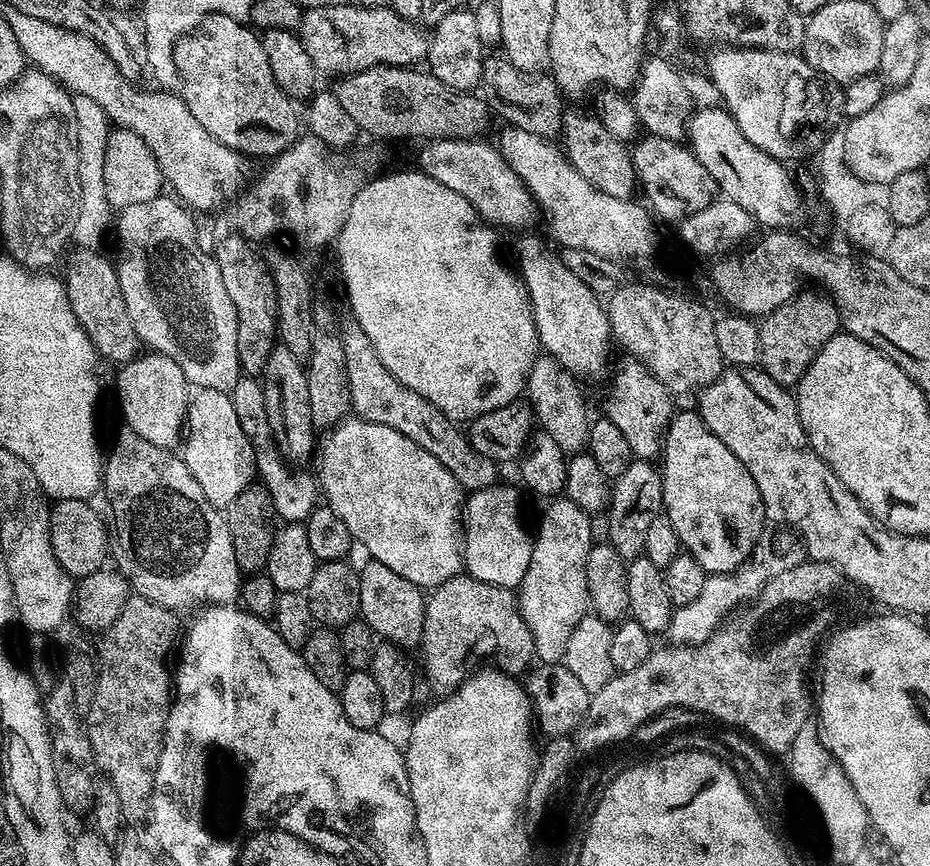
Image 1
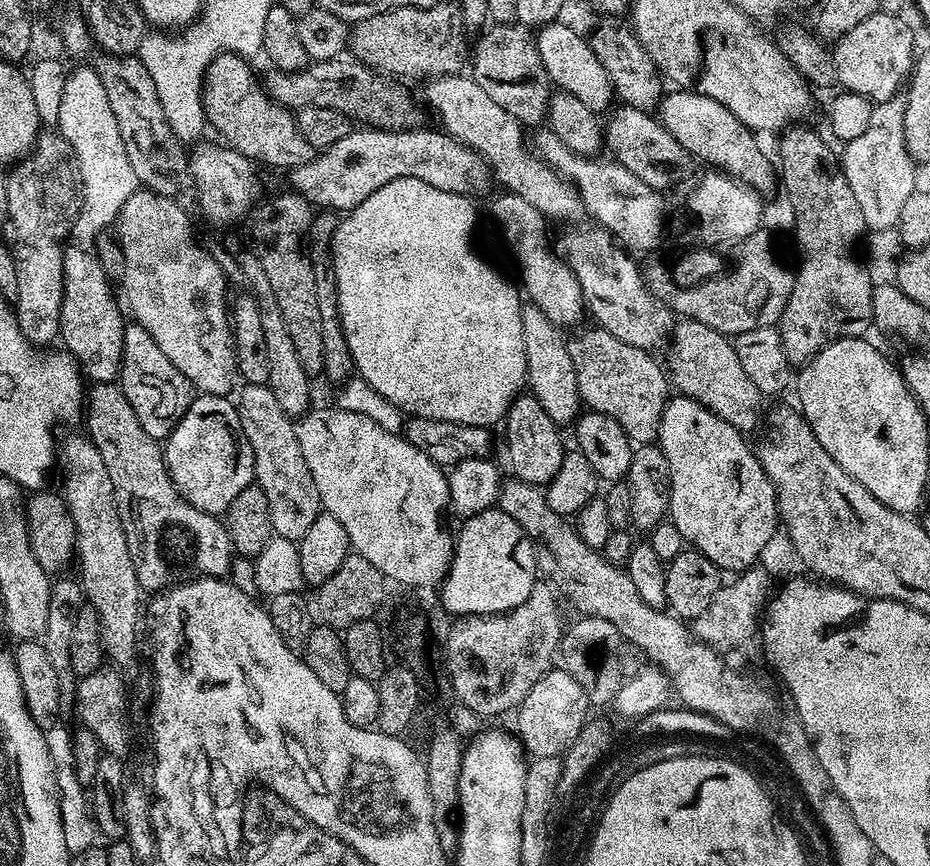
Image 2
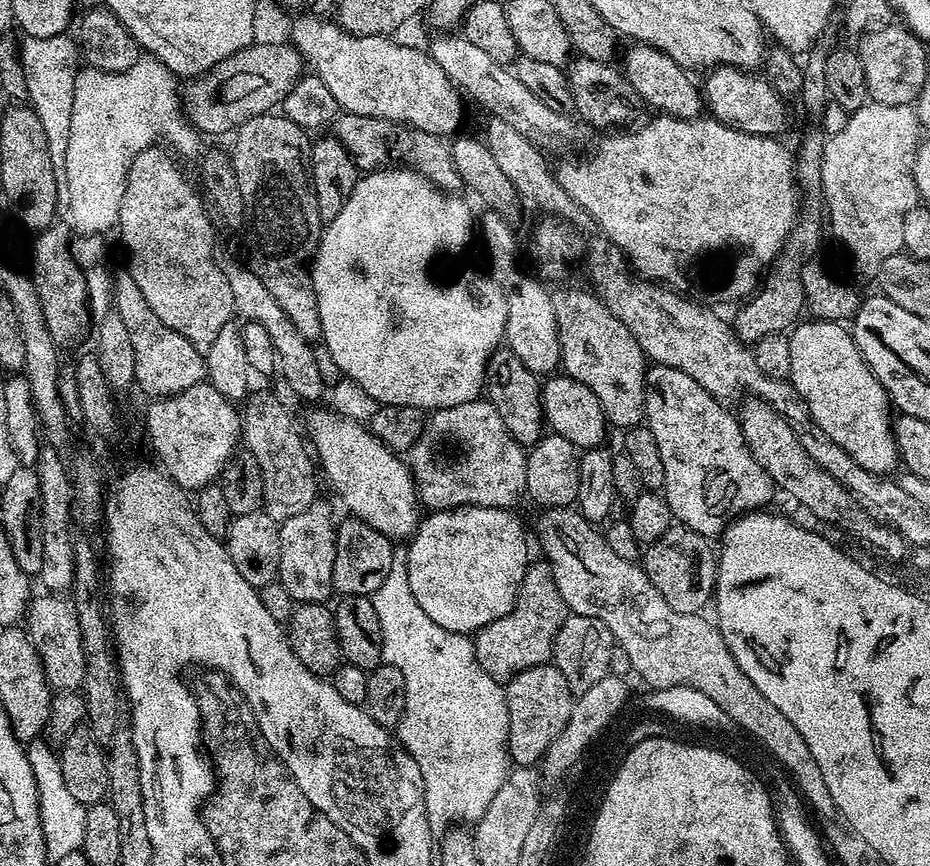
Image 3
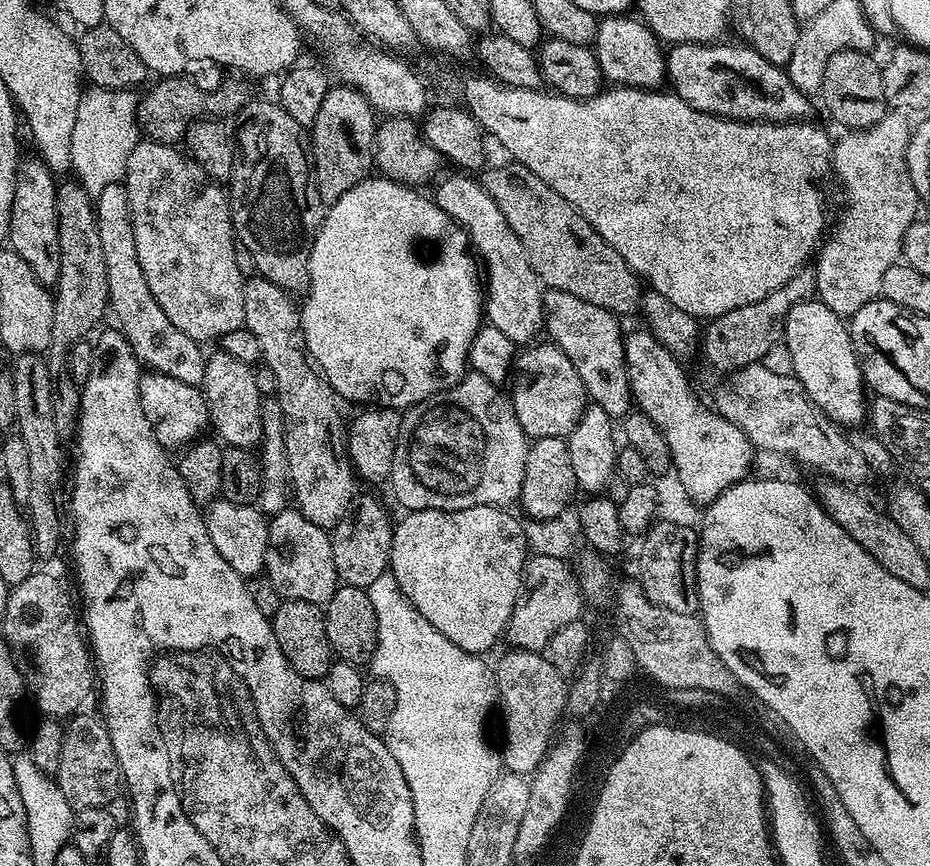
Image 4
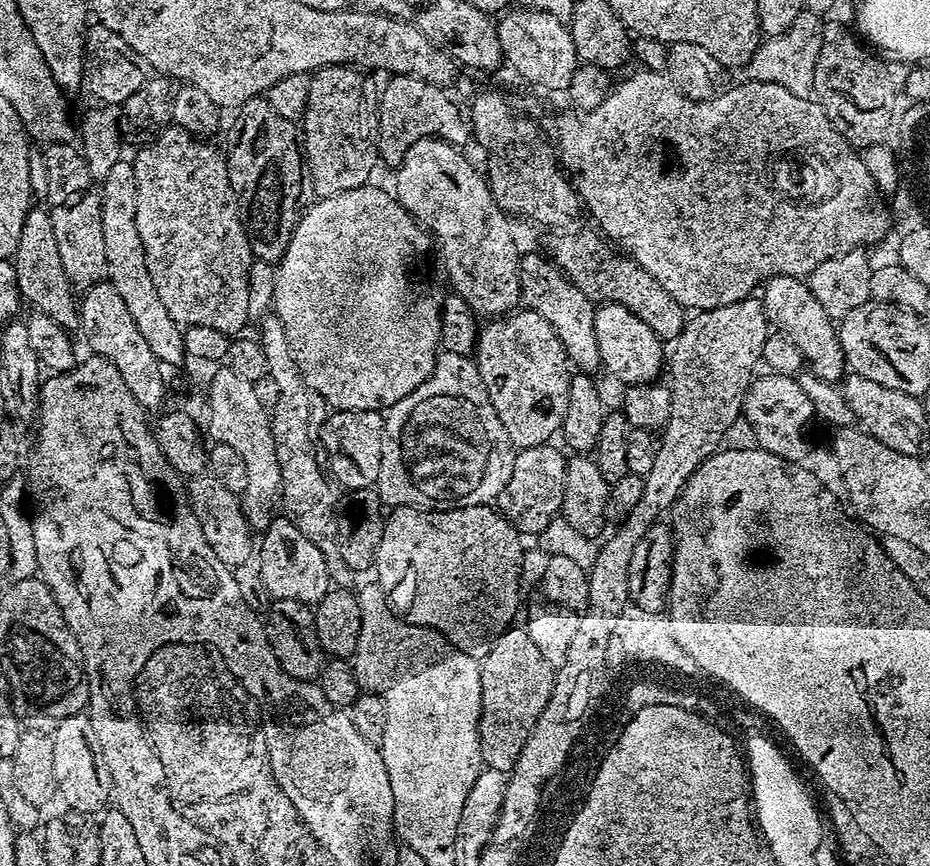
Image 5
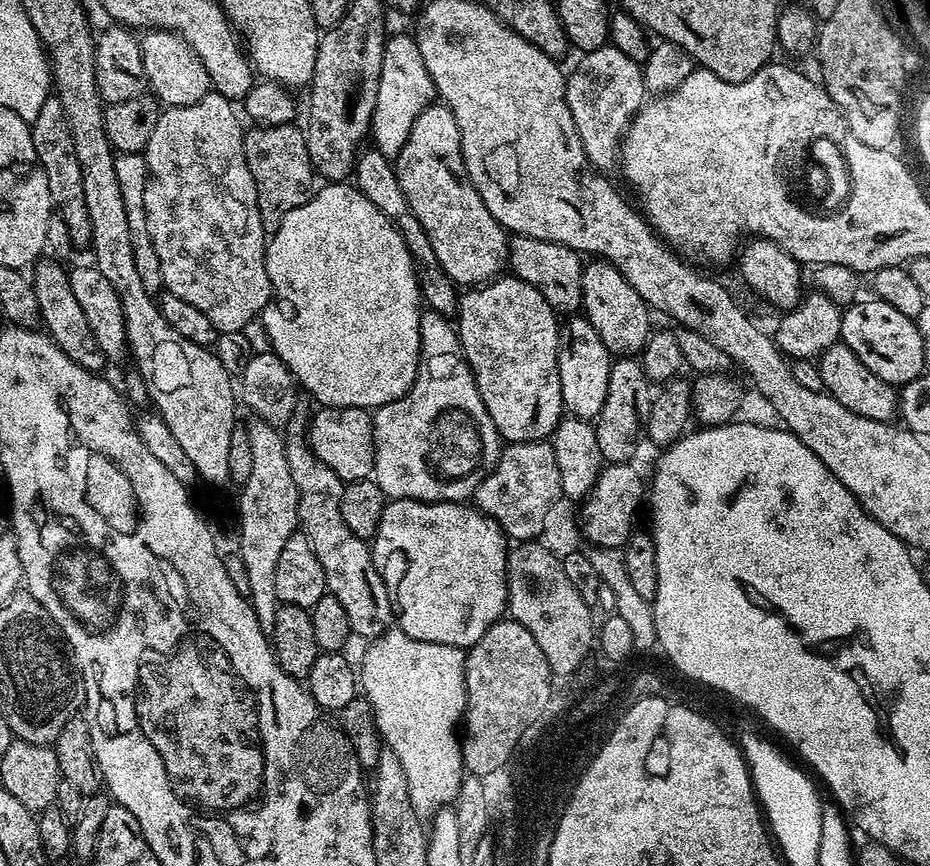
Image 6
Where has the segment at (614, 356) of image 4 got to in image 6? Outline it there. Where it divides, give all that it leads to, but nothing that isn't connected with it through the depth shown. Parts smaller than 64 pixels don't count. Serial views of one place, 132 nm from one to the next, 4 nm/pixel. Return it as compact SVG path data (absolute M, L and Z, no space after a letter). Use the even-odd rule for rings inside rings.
M513 235L508 241L508 263L511 275L517 276L522 282L530 282L557 314L576 314L582 308L582 256L561 244L546 242L542 238Z

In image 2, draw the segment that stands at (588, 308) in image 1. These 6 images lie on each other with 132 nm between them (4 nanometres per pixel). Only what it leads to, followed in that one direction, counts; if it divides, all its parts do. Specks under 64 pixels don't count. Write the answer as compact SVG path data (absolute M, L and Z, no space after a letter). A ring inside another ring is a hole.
M507 190L497 193L488 204L488 212L492 215L493 222L500 227L500 236L504 239L513 262L516 263L516 272L520 275L518 284L523 295L535 308L542 310L542 314L546 314L550 322L561 326L574 323L586 312L582 290L572 271L550 247L550 240L547 240L549 221L518 193Z

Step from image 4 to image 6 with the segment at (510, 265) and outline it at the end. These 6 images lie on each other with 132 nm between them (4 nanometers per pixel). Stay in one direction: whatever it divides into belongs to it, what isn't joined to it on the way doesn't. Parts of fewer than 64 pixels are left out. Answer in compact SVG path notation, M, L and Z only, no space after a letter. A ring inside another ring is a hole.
M433 102L414 118L406 146L394 157L394 167L414 218L422 222L422 230L426 230L426 238L430 238L430 246L434 246L434 254L453 284L479 286L505 271L509 233L486 210L486 202L470 182L460 153L458 122L445 104Z

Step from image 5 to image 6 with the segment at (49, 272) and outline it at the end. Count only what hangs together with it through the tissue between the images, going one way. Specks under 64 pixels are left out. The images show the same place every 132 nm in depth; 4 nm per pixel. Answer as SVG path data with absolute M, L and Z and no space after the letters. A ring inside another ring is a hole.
M41 259L30 276L40 307L39 319L42 321L43 331L52 337L52 341L56 343L58 350L62 350L62 354L66 354L66 358L70 358L87 372L103 373L106 357L98 346L98 338L94 338L94 330L90 330L90 322L86 322L82 305L78 303L78 298L74 298L74 290L70 290L68 272L62 265L48 259Z

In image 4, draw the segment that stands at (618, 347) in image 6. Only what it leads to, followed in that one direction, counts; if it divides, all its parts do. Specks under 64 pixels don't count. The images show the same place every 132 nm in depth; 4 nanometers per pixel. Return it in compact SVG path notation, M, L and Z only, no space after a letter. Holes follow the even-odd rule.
M647 330L628 332L624 337L624 357L632 387L634 404L648 416L666 438L672 455L674 476L696 504L707 506L730 486L749 475L754 449L752 443L719 412L708 408L696 397L681 361Z

